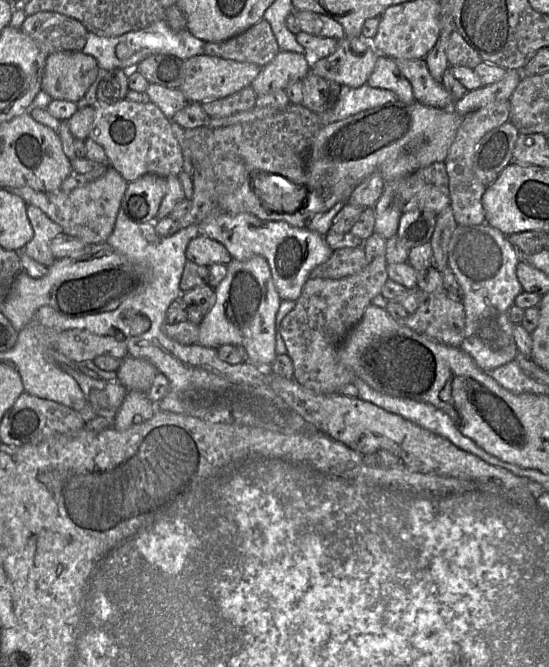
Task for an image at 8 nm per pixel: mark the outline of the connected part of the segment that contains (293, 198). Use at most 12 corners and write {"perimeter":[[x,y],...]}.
{"perimeter":[[256,171],[251,187],[263,205],[306,207],[308,188]]}

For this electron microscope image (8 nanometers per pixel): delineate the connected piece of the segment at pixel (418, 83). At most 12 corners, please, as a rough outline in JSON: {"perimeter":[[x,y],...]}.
{"perimeter":[[424,58],[395,59],[415,100],[454,110],[455,101],[436,81]]}

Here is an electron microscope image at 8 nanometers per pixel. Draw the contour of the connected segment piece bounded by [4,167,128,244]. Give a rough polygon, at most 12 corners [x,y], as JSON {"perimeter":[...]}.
{"perimeter":[[113,167],[70,191],[4,189],[86,244],[113,232],[128,182]]}

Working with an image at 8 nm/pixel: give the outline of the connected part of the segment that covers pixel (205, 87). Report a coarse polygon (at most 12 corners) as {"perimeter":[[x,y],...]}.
{"perimeter":[[206,54],[184,61],[189,103],[250,86],[261,67]]}

